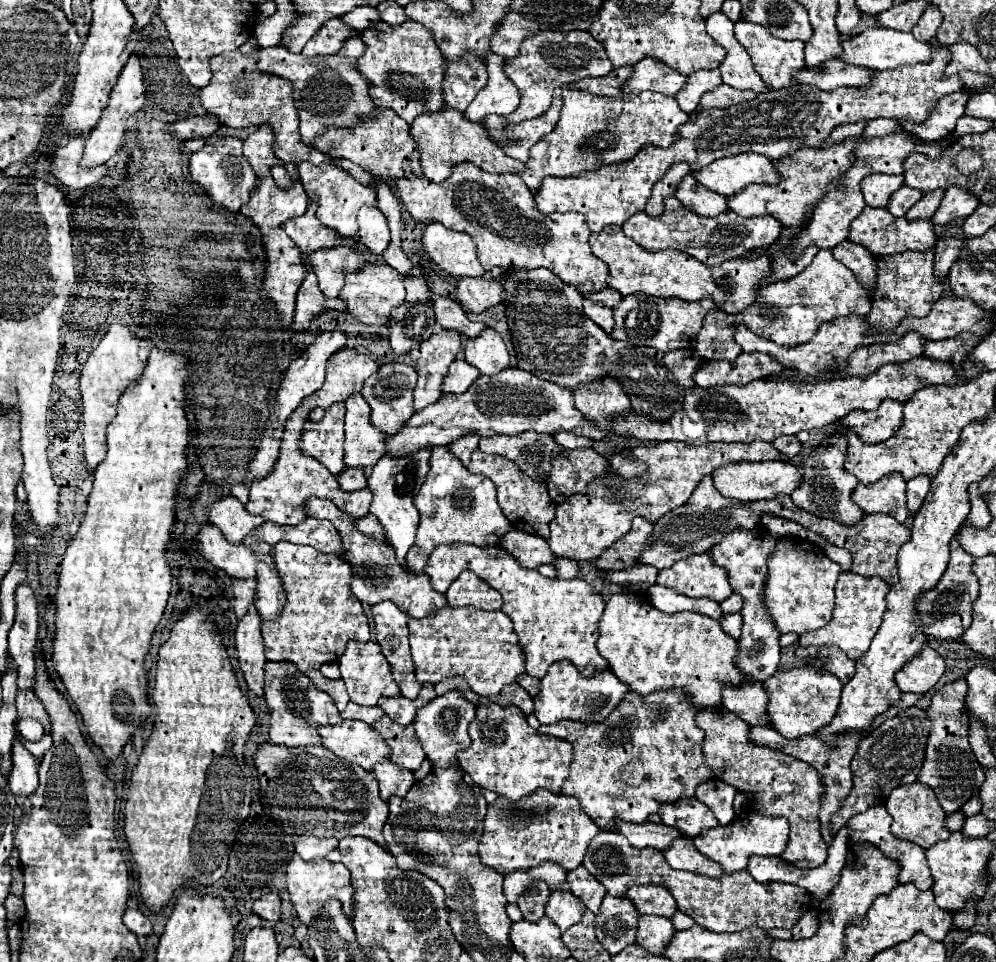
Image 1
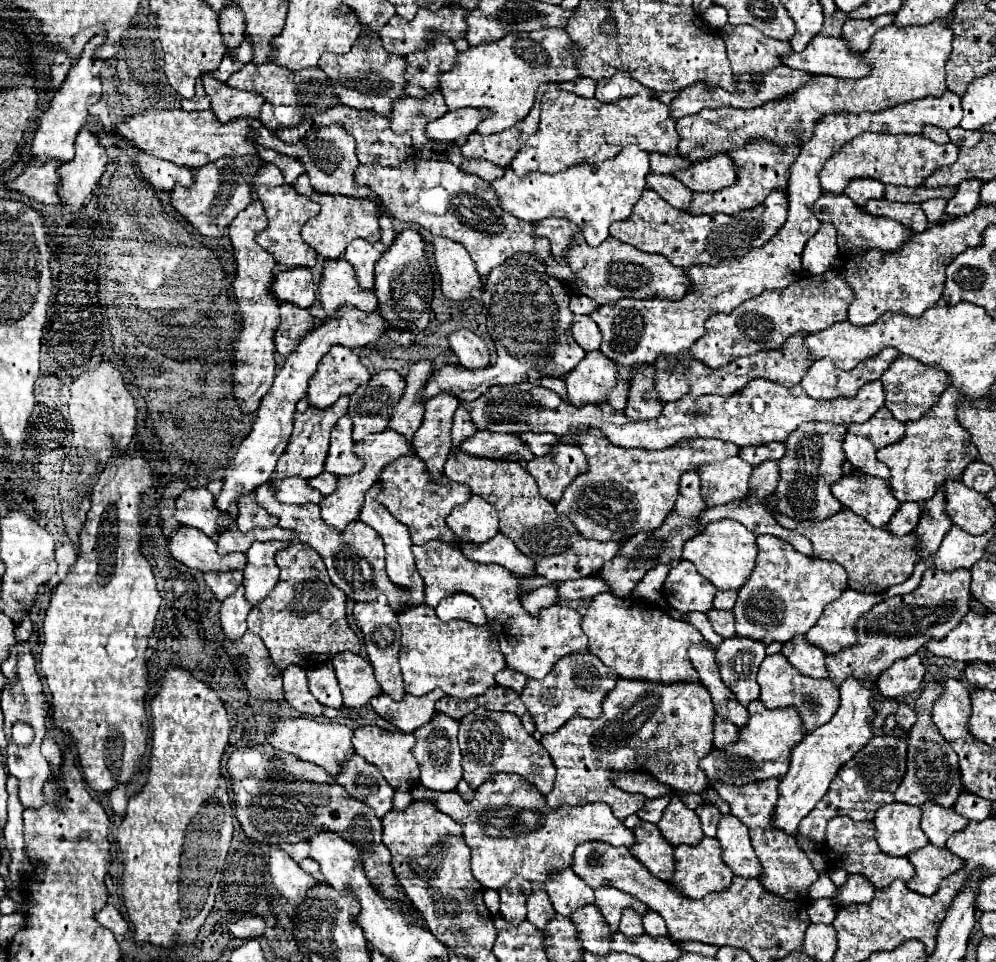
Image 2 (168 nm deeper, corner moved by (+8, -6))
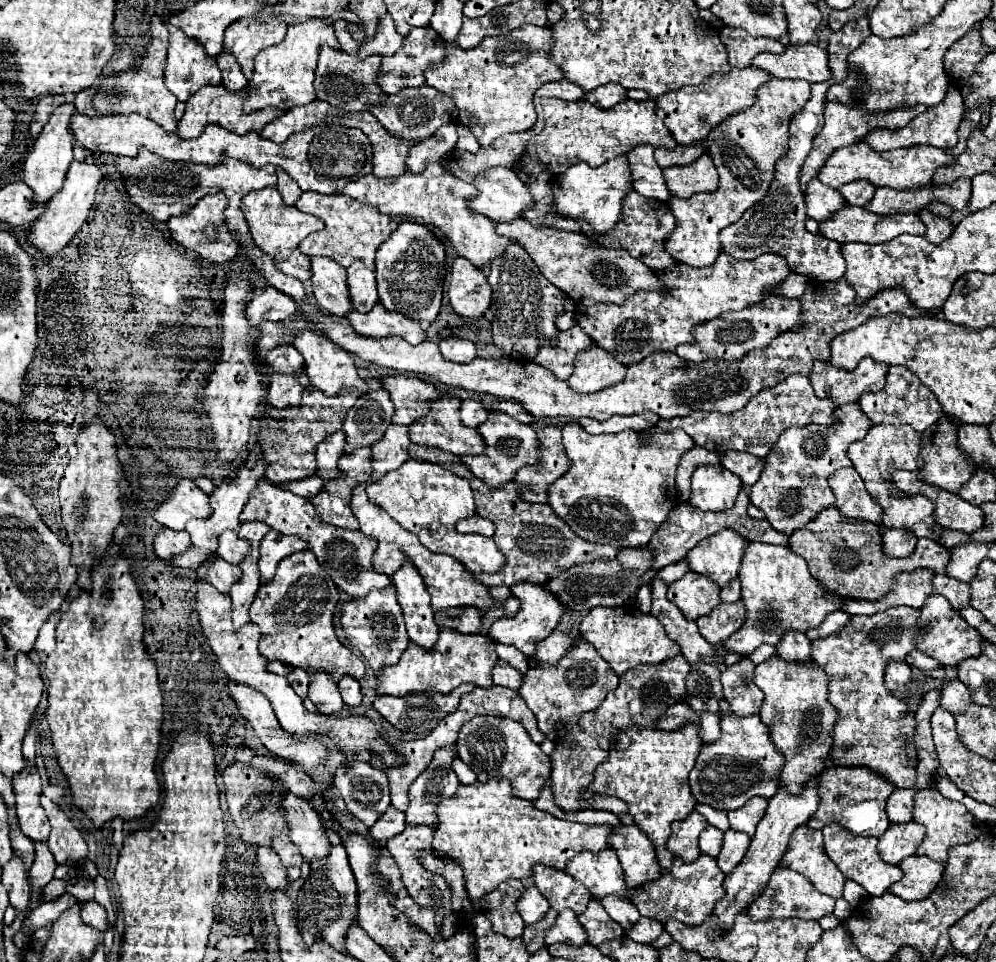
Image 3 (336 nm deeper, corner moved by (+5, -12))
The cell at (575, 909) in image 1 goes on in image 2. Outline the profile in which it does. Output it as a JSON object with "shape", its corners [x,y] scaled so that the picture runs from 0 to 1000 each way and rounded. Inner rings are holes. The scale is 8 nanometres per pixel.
{"shape":[[[538,923],[538,925],[530,931],[528,944],[530,944],[528,956],[534,958],[540,967],[546,967],[548,960],[550,960],[550,956],[552,956],[554,950],[556,950],[556,942],[554,942],[550,929],[548,929],[546,925],[542,925],[542,923]]]}

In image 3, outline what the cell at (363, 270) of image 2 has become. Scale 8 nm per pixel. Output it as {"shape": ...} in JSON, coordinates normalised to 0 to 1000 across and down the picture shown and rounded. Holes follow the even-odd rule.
{"shape":[[[356,270],[348,279],[348,295],[358,324],[370,324],[379,316],[381,310],[377,299],[377,283],[368,279],[364,270]]]}

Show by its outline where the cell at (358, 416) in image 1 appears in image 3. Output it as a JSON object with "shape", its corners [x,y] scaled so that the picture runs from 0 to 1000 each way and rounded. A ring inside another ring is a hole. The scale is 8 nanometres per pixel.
{"shape":[[[342,447],[328,453],[328,457],[324,457],[322,462],[318,462],[318,495],[326,501],[336,495],[344,495],[344,491],[340,491],[338,486],[338,480],[340,474],[346,472],[346,462],[346,449]]]}

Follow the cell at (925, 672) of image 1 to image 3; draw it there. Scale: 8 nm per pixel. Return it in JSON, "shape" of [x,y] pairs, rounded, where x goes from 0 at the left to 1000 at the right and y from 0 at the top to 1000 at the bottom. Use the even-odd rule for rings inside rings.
{"shape":[[[895,688],[889,696],[889,713],[893,719],[901,719],[915,709],[915,692],[911,688]]]}

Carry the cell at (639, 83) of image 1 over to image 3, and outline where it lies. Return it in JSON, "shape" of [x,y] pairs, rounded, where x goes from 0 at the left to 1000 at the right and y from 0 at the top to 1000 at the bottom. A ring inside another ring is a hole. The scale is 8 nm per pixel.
{"shape":[[[607,87],[607,89],[601,89],[593,96],[587,96],[585,104],[609,114],[609,112],[626,106],[628,102],[630,102],[630,94],[623,87]]]}

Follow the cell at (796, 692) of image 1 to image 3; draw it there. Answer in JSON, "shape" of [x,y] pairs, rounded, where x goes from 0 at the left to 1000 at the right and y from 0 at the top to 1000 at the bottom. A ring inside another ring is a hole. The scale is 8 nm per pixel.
{"shape":[[[760,742],[750,746],[726,744],[724,765],[712,775],[704,775],[700,794],[692,805],[692,815],[700,834],[720,842],[738,842],[756,827],[778,827],[782,819],[782,798],[786,798],[786,786],[782,786],[778,773],[774,773],[774,761],[770,761],[770,755]]]}

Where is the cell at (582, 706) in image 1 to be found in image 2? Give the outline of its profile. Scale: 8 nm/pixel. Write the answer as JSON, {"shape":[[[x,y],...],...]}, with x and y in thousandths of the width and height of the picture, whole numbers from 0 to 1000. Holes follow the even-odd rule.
{"shape":[[[592,678],[572,680],[566,682],[562,688],[558,688],[556,696],[548,705],[544,707],[530,705],[522,726],[530,736],[530,740],[534,742],[538,751],[538,759],[542,763],[552,763],[578,742],[598,746],[602,742],[606,723],[610,721],[610,717],[614,717],[614,713],[618,713],[618,709],[620,709],[620,701],[616,696],[610,696],[602,688],[602,684],[594,684]]]}

